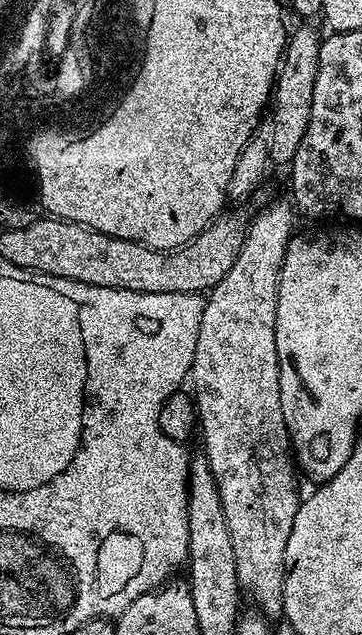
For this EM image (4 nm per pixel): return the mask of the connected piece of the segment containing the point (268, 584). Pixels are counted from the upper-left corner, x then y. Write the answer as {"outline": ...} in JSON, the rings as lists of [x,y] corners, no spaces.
{"outline":[[[275,201],[265,206],[255,218],[250,218],[243,246],[233,267],[206,294],[201,331],[197,335],[197,351],[193,355],[189,374],[190,384],[195,384],[193,396],[201,437],[203,433],[201,451],[221,491],[221,507],[225,511],[225,523],[229,523],[233,555],[237,555],[239,588],[255,600],[254,608],[258,612],[271,619],[275,616],[278,618],[283,611],[285,543],[289,543],[289,531],[293,531],[293,519],[301,500],[299,485],[295,482],[297,465],[293,460],[291,436],[287,434],[285,415],[281,411],[281,383],[275,338],[279,276],[287,245],[293,236],[291,224],[297,218],[292,202],[287,201]]]}

